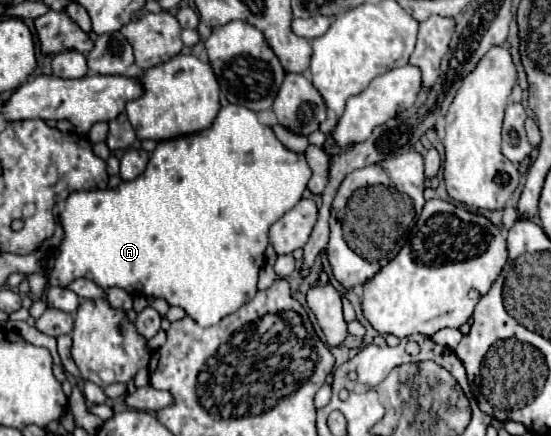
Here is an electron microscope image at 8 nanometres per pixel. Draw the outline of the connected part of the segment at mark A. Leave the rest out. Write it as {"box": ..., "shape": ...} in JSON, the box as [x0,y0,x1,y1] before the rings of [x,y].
{"box":[47,104,311,326],"shape":[[[229,104],[229,106],[221,108],[217,118],[213,120],[213,124],[207,130],[201,130],[195,134],[185,134],[185,136],[159,142],[149,158],[145,172],[141,176],[137,176],[135,180],[121,182],[117,188],[107,188],[107,190],[73,192],[65,200],[65,212],[61,214],[61,224],[63,224],[65,234],[63,234],[63,240],[61,240],[61,246],[59,246],[55,258],[49,260],[49,266],[47,266],[51,286],[67,286],[69,282],[73,282],[77,278],[87,278],[87,280],[97,282],[97,286],[101,286],[101,288],[109,288],[109,286],[123,288],[131,296],[145,294],[151,298],[163,298],[163,300],[167,300],[169,306],[181,306],[185,310],[185,314],[189,318],[193,318],[199,326],[217,324],[221,318],[237,312],[245,302],[249,302],[257,294],[257,278],[259,278],[261,266],[265,264],[265,248],[269,244],[267,230],[275,220],[279,220],[287,210],[291,210],[301,200],[301,196],[307,188],[307,182],[311,178],[311,168],[305,160],[305,154],[297,154],[297,152],[287,150],[277,140],[275,132],[257,120],[257,114],[253,110],[249,110],[245,106],[237,106],[237,104]]]}

